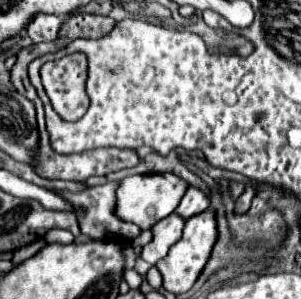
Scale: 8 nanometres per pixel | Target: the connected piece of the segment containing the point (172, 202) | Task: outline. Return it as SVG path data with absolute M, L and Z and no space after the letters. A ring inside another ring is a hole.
M144 174L144 176L128 176L120 182L120 188L116 192L118 196L118 206L116 214L126 220L134 222L142 230L152 228L158 220L166 218L178 208L178 200L182 200L184 192L188 188L188 182L182 180L176 174Z

